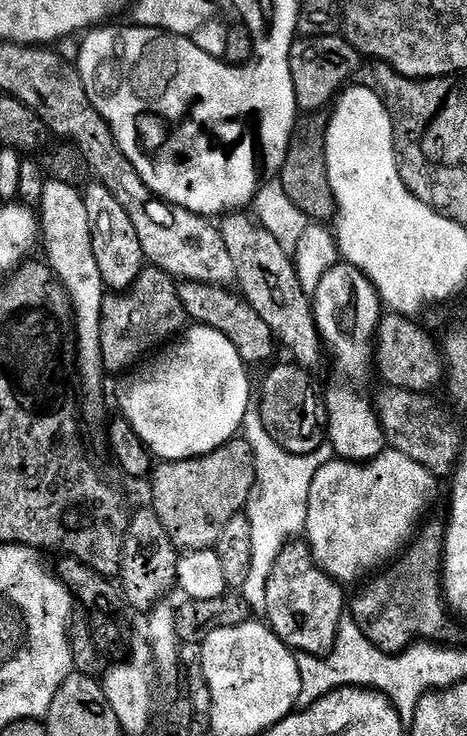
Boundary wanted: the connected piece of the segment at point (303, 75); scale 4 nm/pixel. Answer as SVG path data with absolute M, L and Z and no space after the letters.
M316 35L320 36L312 36L309 40L297 39L290 50L290 78L294 78L296 107L304 114L319 113L319 108L327 109L333 103L337 93L362 67L361 53L357 52L343 35Z

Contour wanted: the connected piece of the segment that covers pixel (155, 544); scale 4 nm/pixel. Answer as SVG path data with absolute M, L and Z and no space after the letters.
M150 506L136 510L134 508L130 514L129 525L125 534L118 584L125 603L130 608L132 606L135 613L145 614L153 609L157 603L167 599L169 587L173 587L174 584L175 554L176 549L172 544L172 539L170 539L165 527L162 526L157 512Z

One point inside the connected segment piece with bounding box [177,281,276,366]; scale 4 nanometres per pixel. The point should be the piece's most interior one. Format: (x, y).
(212, 306)

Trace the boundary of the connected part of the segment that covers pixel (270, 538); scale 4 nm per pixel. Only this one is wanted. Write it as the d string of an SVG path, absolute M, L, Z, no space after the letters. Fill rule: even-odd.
M250 410L248 412L247 418L244 420L242 436L250 445L255 458L255 480L250 497L250 508L256 511L256 614L258 614L264 612L266 608L265 590L278 554L283 551L287 543L299 537L296 535L305 533L308 518L309 488L313 473L309 469L307 471L295 470L296 464L298 464L297 457L290 455L288 451L282 450L270 438L269 432L262 426L262 420L255 411Z

